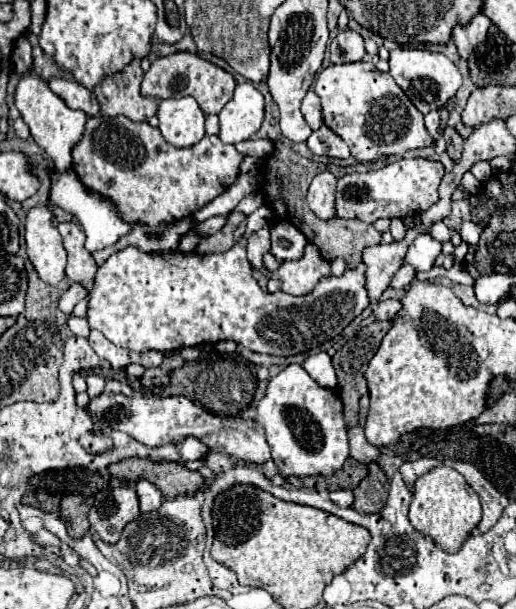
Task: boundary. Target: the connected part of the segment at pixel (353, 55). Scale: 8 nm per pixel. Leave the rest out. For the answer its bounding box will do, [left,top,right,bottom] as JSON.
[329,29,365,63]

